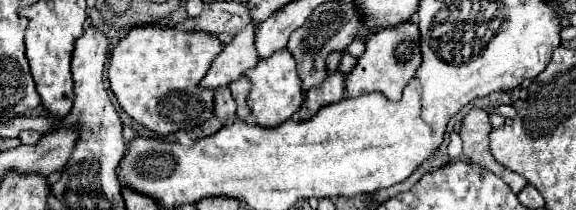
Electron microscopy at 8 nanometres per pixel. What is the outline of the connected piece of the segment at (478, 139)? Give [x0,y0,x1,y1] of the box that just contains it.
[460,109,526,193]

